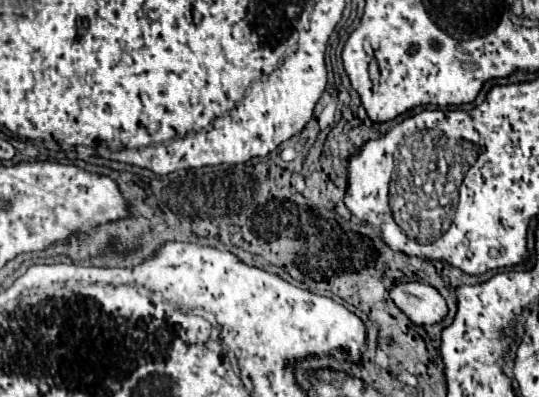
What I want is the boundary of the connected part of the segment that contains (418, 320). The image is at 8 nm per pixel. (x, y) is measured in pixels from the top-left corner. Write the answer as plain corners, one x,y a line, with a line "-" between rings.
406,281
390,289
392,301
416,325
432,325
446,317
448,307
442,295
428,283

